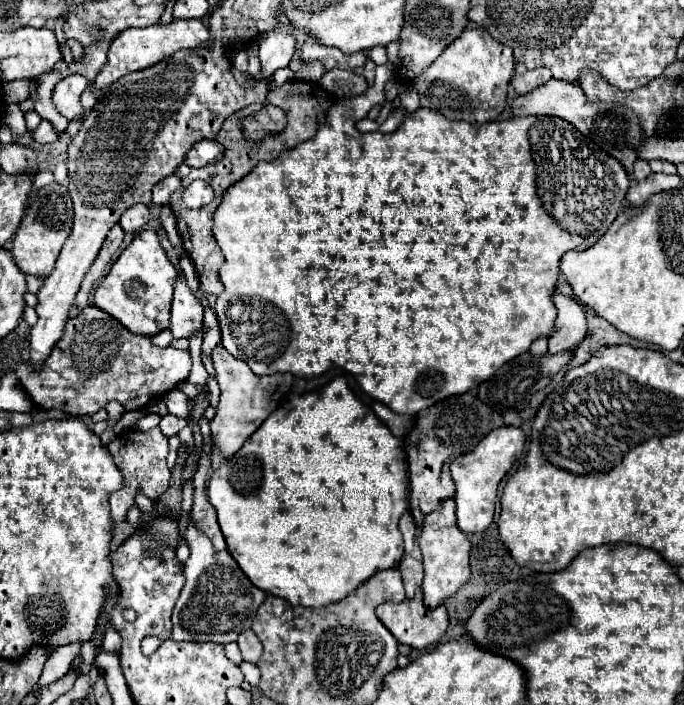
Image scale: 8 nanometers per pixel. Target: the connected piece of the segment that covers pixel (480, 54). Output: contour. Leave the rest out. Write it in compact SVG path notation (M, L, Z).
M466 29L416 81L414 87L420 103L426 109L438 111L448 119L468 121L482 125L494 121L504 109L508 99L508 83L514 75L514 55L510 47L494 41L488 31Z

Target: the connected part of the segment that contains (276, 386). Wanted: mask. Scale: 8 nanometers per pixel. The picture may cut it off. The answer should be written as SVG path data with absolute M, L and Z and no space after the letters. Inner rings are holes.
M218 345L212 351L214 369L216 369L216 381L220 385L220 401L218 401L218 413L212 419L212 435L216 447L222 451L226 459L230 459L240 447L246 443L246 439L264 423L264 419L278 407L280 395L288 393L292 387L292 375L290 373L276 373L258 377L246 367L244 361L232 357L222 345Z

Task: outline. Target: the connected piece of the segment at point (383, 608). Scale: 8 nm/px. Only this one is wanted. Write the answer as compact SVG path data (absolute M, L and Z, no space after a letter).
M420 589L414 599L380 605L376 617L398 639L398 643L414 649L426 649L428 645L438 643L448 629L446 607L438 605L436 609L426 609Z

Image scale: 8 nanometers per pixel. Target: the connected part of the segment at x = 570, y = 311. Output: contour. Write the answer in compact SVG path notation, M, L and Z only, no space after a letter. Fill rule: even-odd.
M558 289L554 291L552 301L558 309L558 317L556 317L554 333L548 337L548 351L550 353L570 351L574 347L578 347L580 341L586 337L584 309L570 297L564 297Z

